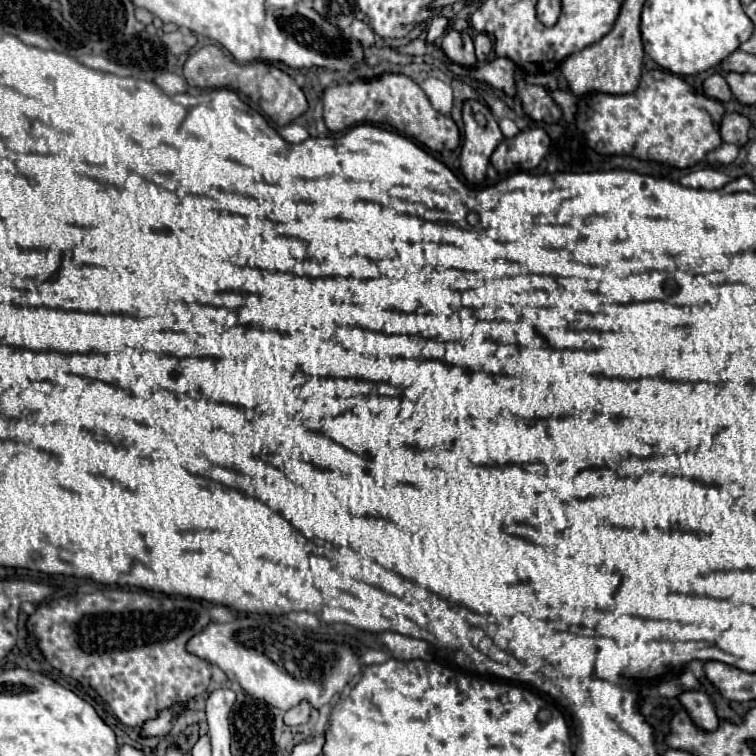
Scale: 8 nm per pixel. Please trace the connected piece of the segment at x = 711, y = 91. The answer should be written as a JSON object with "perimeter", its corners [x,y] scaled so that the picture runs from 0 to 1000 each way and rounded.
{"perimeter":[[[939,99],[934,107],[931,107],[931,123],[947,134],[966,134],[968,131],[968,123],[966,123],[966,115],[963,110],[958,107],[955,99]]]}

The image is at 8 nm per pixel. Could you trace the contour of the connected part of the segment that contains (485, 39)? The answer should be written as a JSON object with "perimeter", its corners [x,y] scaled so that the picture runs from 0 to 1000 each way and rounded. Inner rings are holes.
{"perimeter":[[[635,44],[635,46],[627,49],[627,60],[630,60],[630,75],[632,75],[632,81],[635,81],[635,83],[643,81],[643,78],[646,78],[646,70],[651,67],[651,54],[648,54],[648,49],[640,46],[640,44]]]}

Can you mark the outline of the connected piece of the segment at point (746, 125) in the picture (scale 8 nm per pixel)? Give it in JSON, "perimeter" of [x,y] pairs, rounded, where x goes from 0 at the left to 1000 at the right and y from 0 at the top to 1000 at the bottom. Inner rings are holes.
{"perimeter":[[[966,149],[966,152],[958,152],[952,163],[952,181],[958,189],[981,194],[989,189],[989,171],[992,171],[992,160],[984,152]]]}

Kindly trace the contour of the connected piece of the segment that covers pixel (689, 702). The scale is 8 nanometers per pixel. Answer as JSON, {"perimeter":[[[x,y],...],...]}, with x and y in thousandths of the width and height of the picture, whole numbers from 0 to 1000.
{"perimeter":[[[907,914],[897,925],[923,964],[931,964],[937,970],[950,964],[950,946],[944,940],[944,933],[939,930],[939,922],[931,914]]]}

